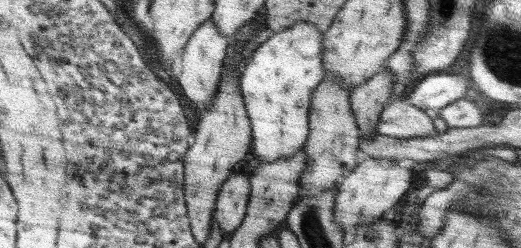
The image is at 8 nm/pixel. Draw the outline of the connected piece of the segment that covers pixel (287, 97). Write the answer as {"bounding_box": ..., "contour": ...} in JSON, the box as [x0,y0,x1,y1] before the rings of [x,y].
{"bounding_box":[239,22,324,162],"contour":[[[308,22],[273,33],[247,59],[239,87],[251,123],[253,152],[260,162],[293,155],[304,148],[310,129],[311,95],[324,77],[323,33]]]}

